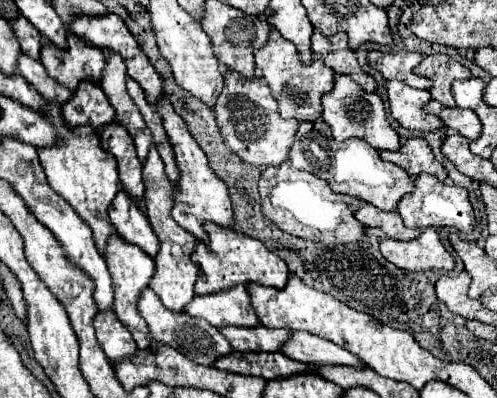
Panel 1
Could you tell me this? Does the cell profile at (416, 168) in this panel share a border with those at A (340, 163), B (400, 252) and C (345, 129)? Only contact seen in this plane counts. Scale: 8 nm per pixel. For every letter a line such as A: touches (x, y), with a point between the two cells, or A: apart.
A: touches (394, 163)
B: apart
C: touches (391, 149)

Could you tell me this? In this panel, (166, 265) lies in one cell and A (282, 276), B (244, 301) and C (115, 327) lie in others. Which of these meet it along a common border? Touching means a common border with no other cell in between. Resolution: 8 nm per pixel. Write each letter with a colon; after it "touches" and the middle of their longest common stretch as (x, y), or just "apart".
A: touches (196, 267)
B: touches (189, 303)
C: apart

